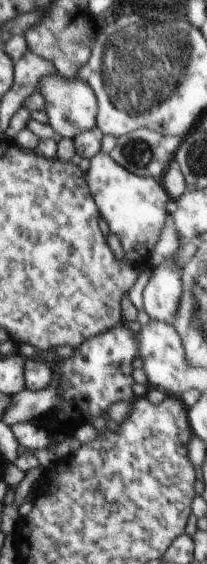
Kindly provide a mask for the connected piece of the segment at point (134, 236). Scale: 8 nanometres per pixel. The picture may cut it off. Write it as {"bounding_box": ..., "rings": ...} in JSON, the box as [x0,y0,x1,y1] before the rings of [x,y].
{"bounding_box":[85,151,171,270],"rings":[[[104,151],[98,152],[90,160],[90,168],[86,172],[85,180],[98,206],[100,217],[107,222],[109,232],[113,232],[120,239],[125,258],[141,270],[151,260],[154,246],[160,238],[160,230],[168,216],[166,204],[171,197],[155,178],[128,172]]]}

